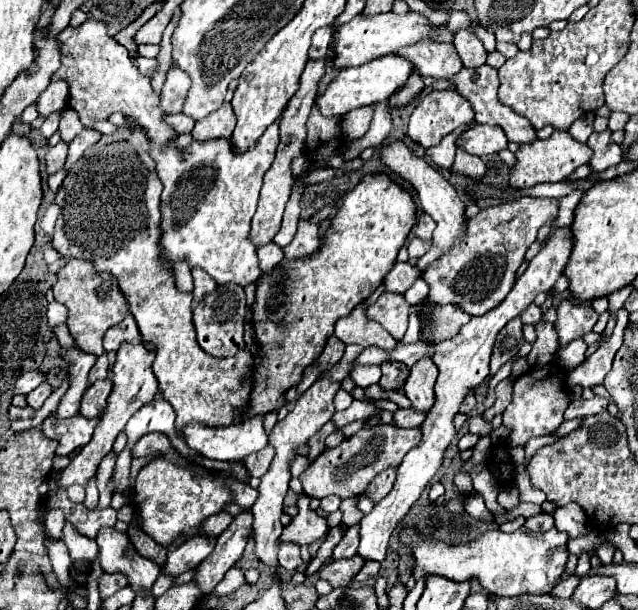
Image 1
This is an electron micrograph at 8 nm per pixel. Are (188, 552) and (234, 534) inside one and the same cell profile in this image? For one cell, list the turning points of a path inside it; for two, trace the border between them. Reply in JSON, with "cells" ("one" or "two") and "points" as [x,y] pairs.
{"cells":"two","points":[[194,569],[196,568],[196,566],[198,566],[198,564],[200,564],[200,562],[203,562],[215,550],[214,546],[216,545],[216,537]]}

